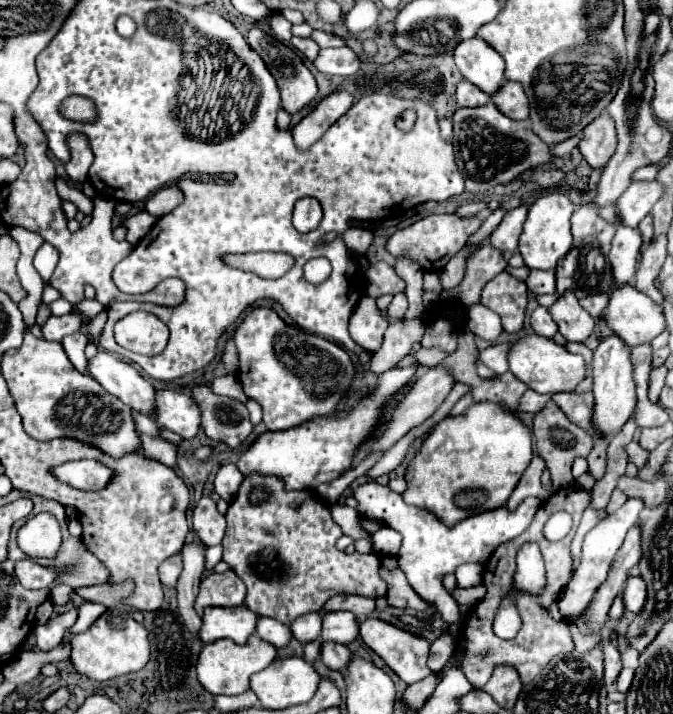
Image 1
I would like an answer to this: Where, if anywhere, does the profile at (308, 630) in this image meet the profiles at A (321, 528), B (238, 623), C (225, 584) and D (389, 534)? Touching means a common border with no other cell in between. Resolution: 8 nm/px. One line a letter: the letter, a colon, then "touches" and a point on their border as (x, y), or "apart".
A: touches (305, 614)
B: apart
C: apart
D: apart

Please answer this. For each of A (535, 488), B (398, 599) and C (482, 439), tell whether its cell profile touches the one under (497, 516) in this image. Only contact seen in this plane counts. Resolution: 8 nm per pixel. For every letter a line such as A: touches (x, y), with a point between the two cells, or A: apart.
A: touches (521, 501)
B: touches (412, 586)
C: touches (441, 520)

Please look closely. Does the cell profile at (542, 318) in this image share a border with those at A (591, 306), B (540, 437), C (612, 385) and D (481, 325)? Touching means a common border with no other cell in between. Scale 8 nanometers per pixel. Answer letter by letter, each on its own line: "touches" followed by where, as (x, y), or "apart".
A: apart
B: apart
C: apart
D: apart

